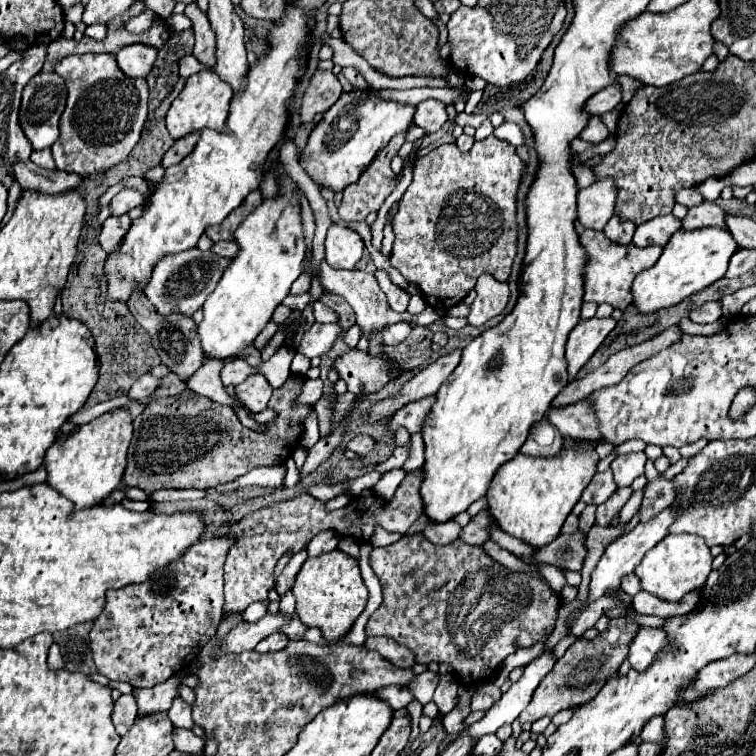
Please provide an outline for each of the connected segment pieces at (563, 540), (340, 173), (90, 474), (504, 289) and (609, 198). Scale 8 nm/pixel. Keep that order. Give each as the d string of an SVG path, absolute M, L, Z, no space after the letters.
M581 531L571 533L571 535L559 535L549 545L541 547L535 557L537 557L537 561L545 561L545 563L557 565L561 569L581 571L583 559L587 553L583 541L585 541L585 537Z
M353 87L349 93L343 93L329 111L323 113L323 119L311 131L307 147L301 155L301 167L311 175L315 183L339 193L349 183L359 179L365 167L375 159L375 155L389 143L393 135L409 129L413 113L413 105L375 97L373 89L363 91Z
M119 407L85 425L79 425L69 435L57 437L45 455L45 469L49 473L47 483L59 493L65 493L65 497L75 503L75 509L101 503L121 485L131 435L133 419L125 407Z
M485 273L477 279L475 291L477 291L477 297L471 305L471 313L467 319L471 325L479 327L505 311L509 301L509 287L507 283L499 283L489 273Z
M595 181L589 189L577 193L577 219L583 227L603 231L613 217L617 189L613 181Z

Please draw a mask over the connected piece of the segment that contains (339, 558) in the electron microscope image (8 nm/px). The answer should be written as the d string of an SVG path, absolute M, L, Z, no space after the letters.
M335 549L335 551L329 551L325 555L319 555L319 557L309 557L301 571L297 573L295 577L295 585L293 585L293 595L295 595L295 601L297 601L297 617L301 619L301 623L305 627L317 627L323 635L323 639L327 643L335 643L339 641L349 629L351 625L355 623L355 619L361 615L361 611L365 609L365 603L367 603L367 587L361 579L361 573L359 573L359 563L349 557L347 553Z

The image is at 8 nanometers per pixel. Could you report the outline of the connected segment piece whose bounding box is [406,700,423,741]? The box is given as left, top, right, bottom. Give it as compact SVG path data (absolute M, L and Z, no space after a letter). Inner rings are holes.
M417 700L411 702L407 707L407 711L411 715L411 739L409 741L413 741L417 735L419 735L419 720L422 716L422 708L423 706Z

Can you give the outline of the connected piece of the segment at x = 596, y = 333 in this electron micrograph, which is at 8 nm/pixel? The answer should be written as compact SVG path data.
M589 319L581 321L571 333L565 349L565 359L567 359L567 371L569 377L573 379L577 371L591 359L591 355L599 349L603 339L613 331L615 319Z

